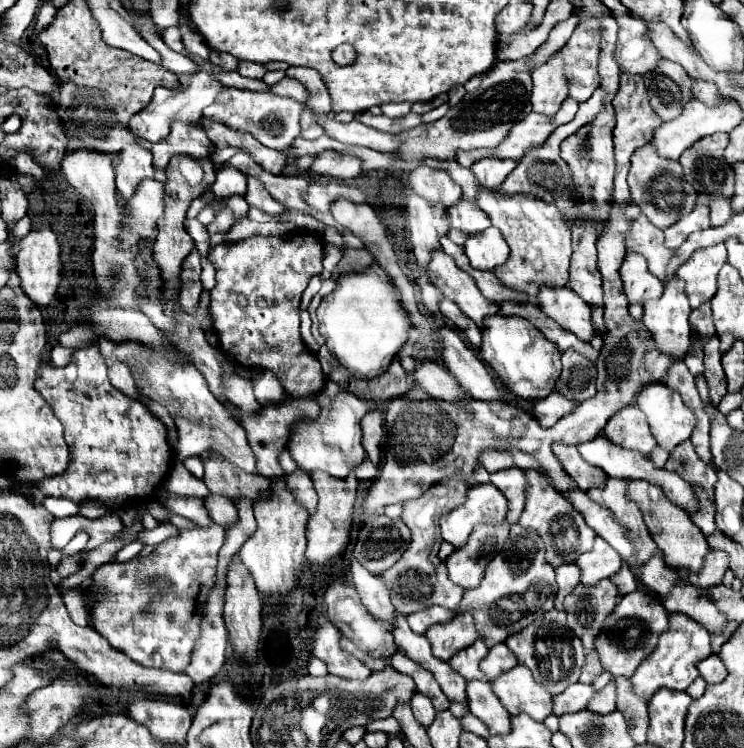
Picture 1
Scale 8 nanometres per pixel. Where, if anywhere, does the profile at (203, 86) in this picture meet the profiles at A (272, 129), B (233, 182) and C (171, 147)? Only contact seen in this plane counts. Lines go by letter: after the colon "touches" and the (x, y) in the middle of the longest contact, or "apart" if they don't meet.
A: touches (213, 102)
B: apart
C: touches (169, 130)

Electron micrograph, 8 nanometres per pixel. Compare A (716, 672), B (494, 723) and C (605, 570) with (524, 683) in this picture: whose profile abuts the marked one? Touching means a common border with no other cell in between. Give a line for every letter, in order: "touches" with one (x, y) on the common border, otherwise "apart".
A: apart
B: touches (499, 699)
C: apart

